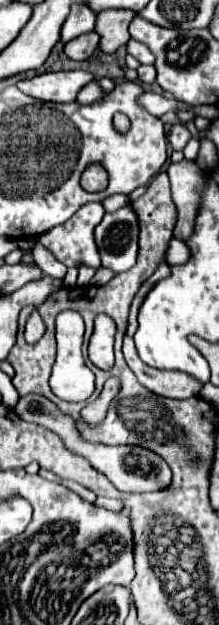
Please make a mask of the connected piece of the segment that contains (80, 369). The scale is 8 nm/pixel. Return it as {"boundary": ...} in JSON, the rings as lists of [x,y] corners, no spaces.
{"boundary":[[[62,311],[56,317],[56,342],[57,354],[49,385],[56,397],[64,399],[70,403],[84,403],[90,399],[90,395],[96,389],[96,377],[94,373],[86,367],[84,357],[82,357],[82,337],[84,337],[84,321],[78,311]]]}

